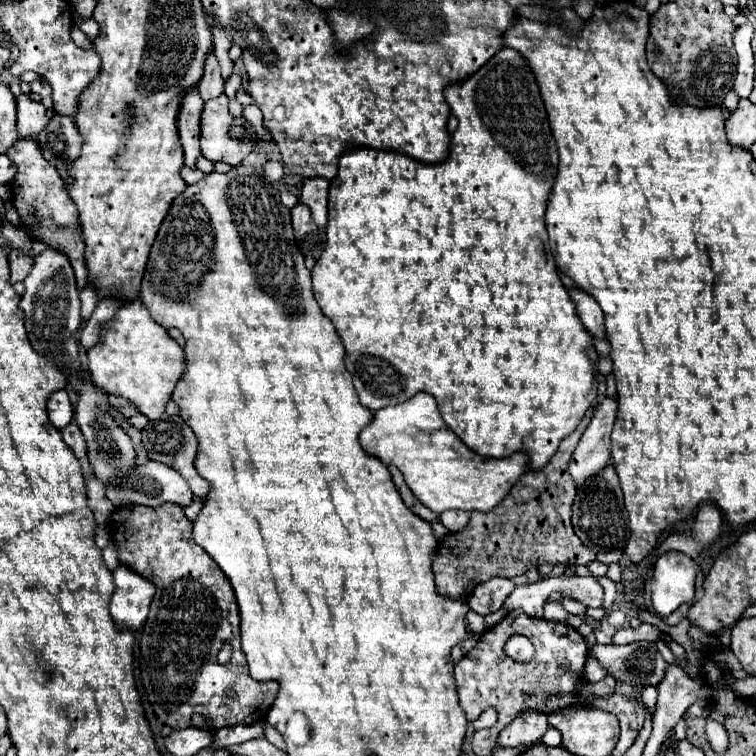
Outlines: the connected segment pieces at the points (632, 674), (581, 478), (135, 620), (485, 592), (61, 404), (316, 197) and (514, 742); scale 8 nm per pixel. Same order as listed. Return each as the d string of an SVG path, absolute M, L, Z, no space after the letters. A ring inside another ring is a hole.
M650 641L630 645L594 645L594 655L608 675L618 683L644 687L658 685L666 671L666 661Z
M604 399L594 411L584 435L580 437L572 461L568 463L568 473L574 477L576 487L598 475L610 459L610 433L616 419L616 401Z
M122 565L112 575L116 585L116 591L110 601L112 619L118 623L118 627L140 629L150 609L154 583L150 583L148 579L142 579L142 575Z
M490 579L486 583L480 583L472 593L470 593L470 609L486 615L492 611L498 611L504 603L504 599L510 595L510 591L514 589L514 581L510 579Z
M64 389L56 391L48 399L48 415L50 415L50 421L54 423L54 427L58 427L58 429L66 427L72 421L74 409L72 409L72 403L70 403L68 393Z
M322 177L306 179L302 185L300 201L310 207L314 223L318 227L326 229L326 223L328 223L328 179L322 179Z
M524 711L498 735L498 745L500 747L518 747L518 745L530 745L534 741L540 741L542 735L548 731L548 721L546 715L538 711Z

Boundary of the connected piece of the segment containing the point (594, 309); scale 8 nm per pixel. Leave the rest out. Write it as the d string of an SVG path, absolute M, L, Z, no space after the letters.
M570 291L574 303L576 303L576 311L580 321L584 323L584 327L590 331L590 335L594 339L606 339L606 327L604 327L604 315L602 309L598 307L596 299L592 299L590 295L582 293L582 291Z

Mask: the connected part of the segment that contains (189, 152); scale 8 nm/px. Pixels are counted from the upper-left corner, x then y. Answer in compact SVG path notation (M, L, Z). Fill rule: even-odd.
M190 89L190 93L182 99L180 115L178 115L178 131L180 141L184 147L184 161L188 167L196 169L198 157L202 157L200 151L200 113L202 113L204 101L200 99L196 89Z

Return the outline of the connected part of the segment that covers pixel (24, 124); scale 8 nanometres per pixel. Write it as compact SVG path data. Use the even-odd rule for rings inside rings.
M20 95L16 99L18 103L18 133L20 137L38 137L42 129L46 129L46 123L50 117L46 115L46 109L42 103L32 101L30 95Z

